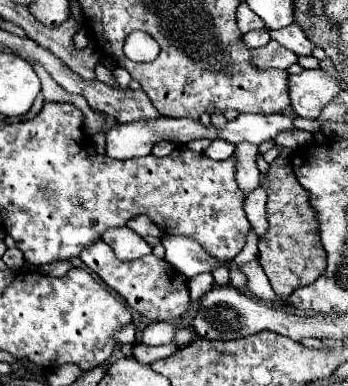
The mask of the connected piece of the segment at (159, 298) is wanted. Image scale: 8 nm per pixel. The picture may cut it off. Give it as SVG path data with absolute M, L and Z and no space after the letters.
M98 240L96 244L84 248L80 260L90 270L94 270L112 290L116 290L134 310L150 320L174 320L188 310L190 296L186 278L180 276L180 272L176 272L170 264L166 264L166 260L160 260L154 254L148 254L134 262L120 262L108 244L104 240Z

